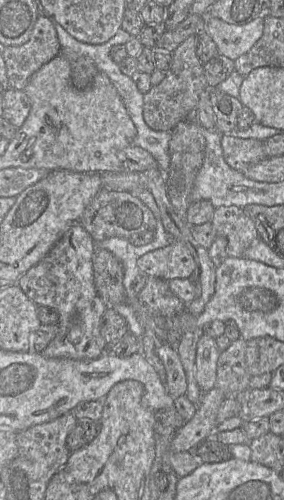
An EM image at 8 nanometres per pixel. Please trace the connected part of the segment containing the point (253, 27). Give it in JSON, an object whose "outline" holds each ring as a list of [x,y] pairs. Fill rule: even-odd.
{"outline":[[[206,16],[205,32],[214,40],[220,54],[235,61],[262,37],[264,18],[260,16],[249,23],[234,25],[217,17]]]}

